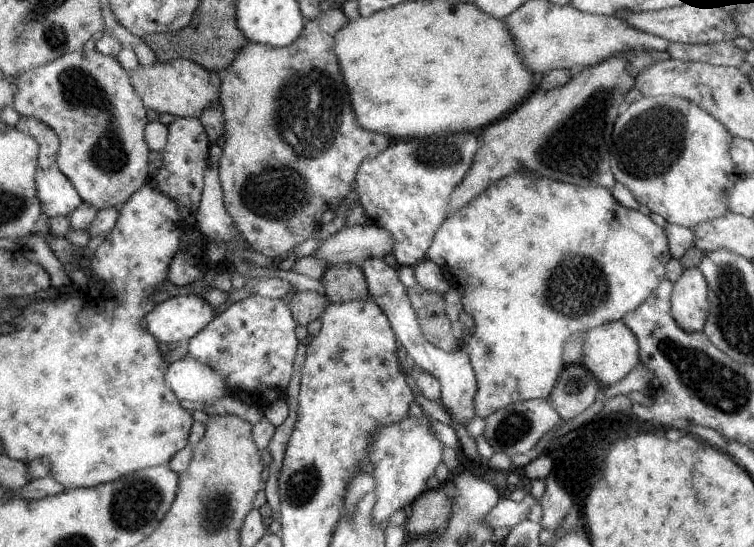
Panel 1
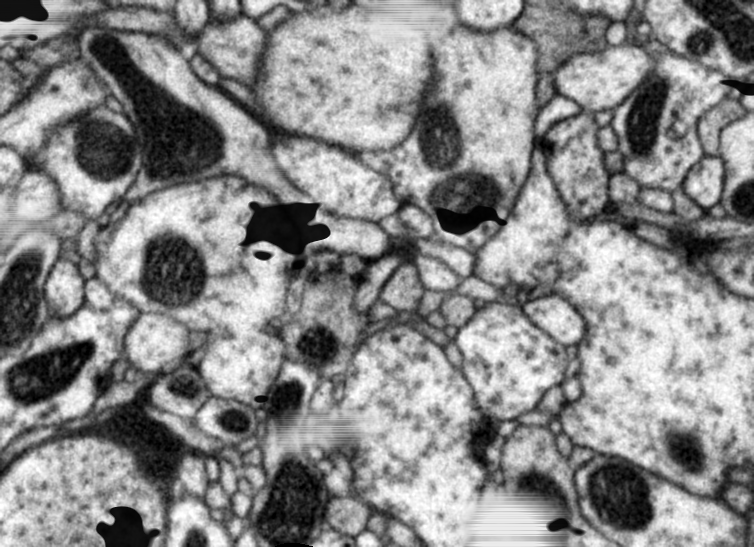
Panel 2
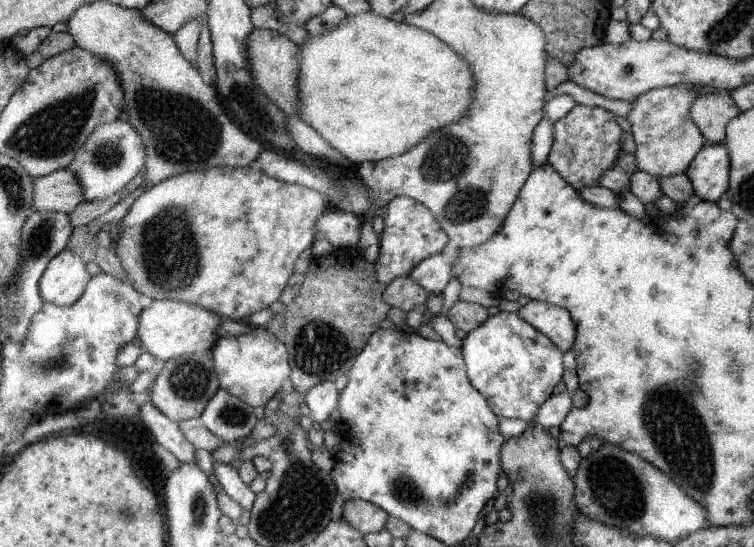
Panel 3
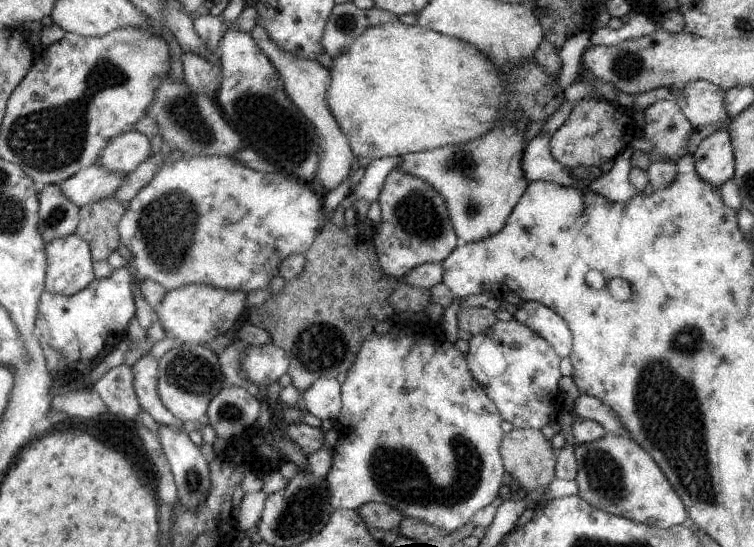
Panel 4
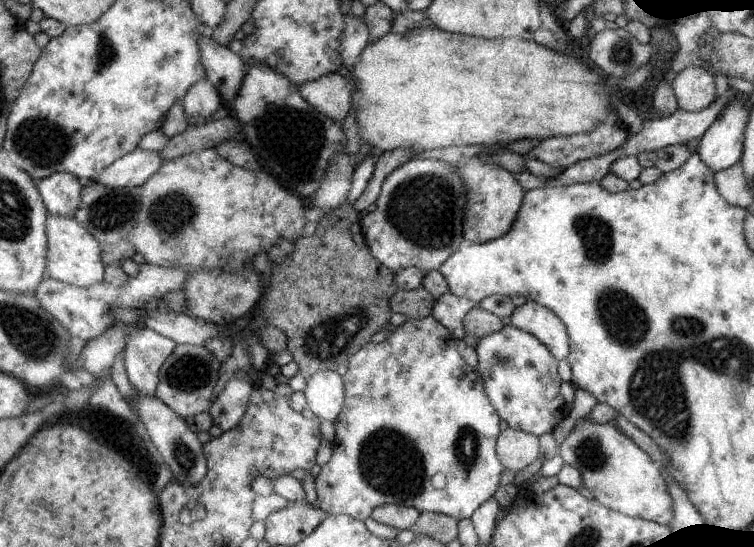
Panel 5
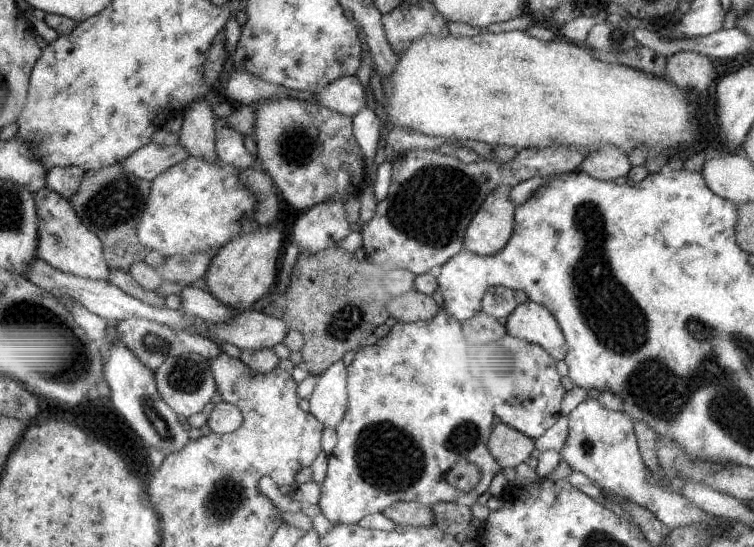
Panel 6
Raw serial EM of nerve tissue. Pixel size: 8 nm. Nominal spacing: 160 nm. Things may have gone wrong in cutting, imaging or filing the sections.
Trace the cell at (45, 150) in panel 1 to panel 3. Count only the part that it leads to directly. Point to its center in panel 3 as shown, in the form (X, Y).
(712, 113)

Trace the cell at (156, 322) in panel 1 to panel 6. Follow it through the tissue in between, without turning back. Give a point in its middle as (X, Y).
(528, 321)

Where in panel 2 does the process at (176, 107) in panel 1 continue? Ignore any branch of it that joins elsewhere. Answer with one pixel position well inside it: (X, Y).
(602, 80)

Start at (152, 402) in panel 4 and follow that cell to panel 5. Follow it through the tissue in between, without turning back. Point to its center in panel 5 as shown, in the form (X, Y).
(147, 351)

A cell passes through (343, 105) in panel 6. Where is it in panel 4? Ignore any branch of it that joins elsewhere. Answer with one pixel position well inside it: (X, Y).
(307, 82)

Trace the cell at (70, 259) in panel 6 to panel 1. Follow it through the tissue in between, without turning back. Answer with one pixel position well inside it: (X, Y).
(688, 295)

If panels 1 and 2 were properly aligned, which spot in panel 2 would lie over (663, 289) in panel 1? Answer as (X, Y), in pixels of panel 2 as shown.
(90, 289)

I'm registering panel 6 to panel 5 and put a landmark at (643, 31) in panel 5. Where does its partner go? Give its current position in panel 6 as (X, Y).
(643, 31)

